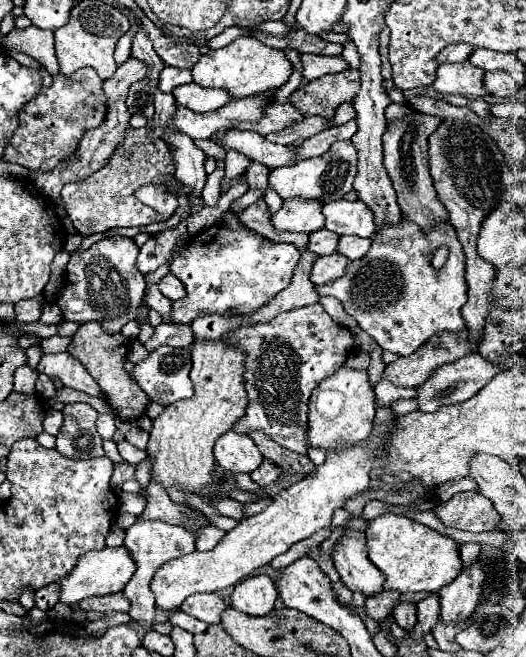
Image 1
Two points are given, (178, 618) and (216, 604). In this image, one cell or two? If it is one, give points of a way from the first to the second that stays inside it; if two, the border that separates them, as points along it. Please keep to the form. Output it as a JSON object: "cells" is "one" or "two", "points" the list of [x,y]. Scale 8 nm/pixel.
{"cells":"two","points":[[180,609],[182,611],[185,611],[187,614],[190,614],[191,616],[198,618],[207,626]]}

